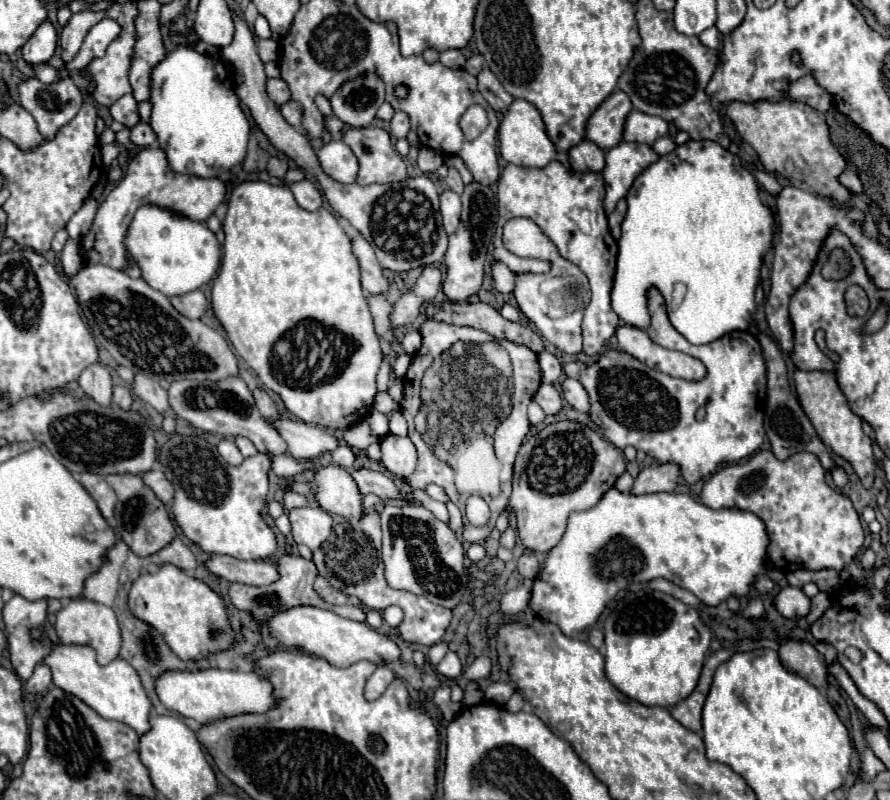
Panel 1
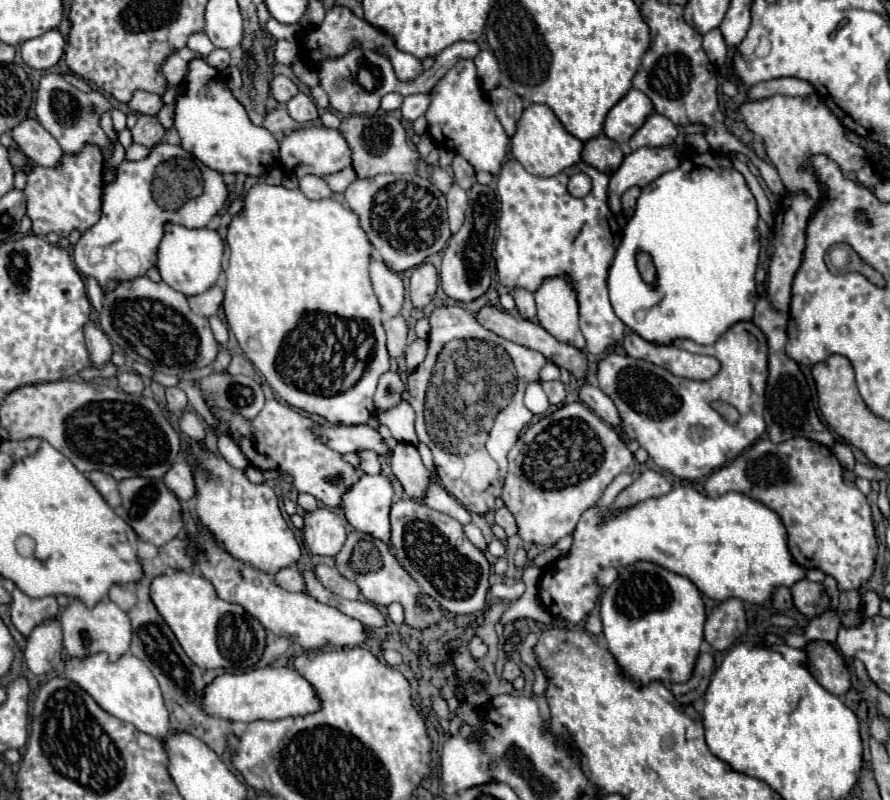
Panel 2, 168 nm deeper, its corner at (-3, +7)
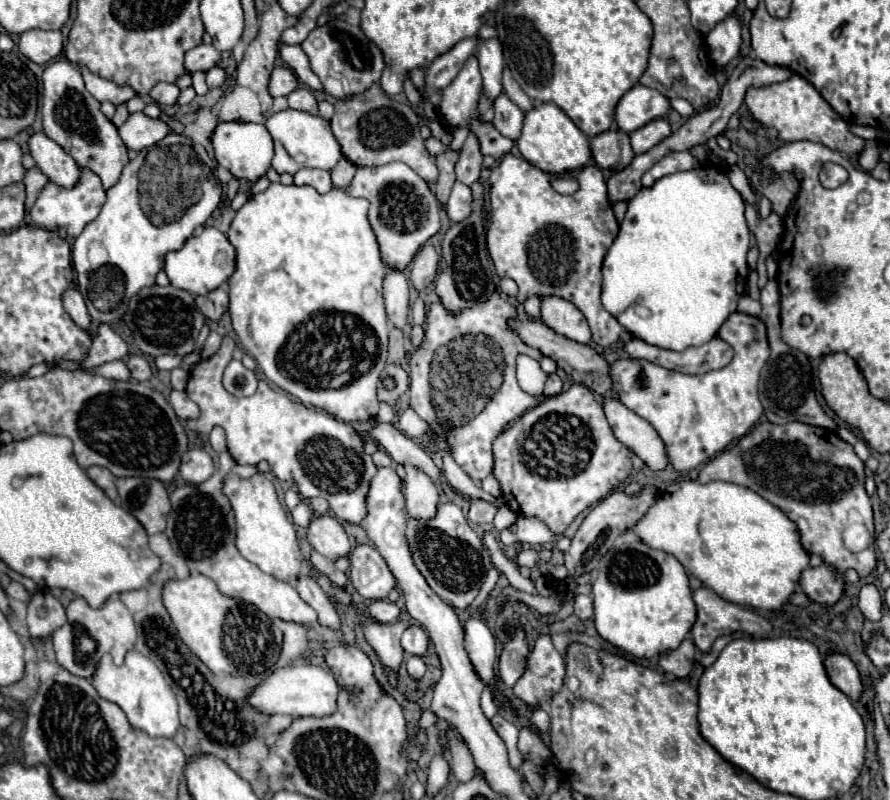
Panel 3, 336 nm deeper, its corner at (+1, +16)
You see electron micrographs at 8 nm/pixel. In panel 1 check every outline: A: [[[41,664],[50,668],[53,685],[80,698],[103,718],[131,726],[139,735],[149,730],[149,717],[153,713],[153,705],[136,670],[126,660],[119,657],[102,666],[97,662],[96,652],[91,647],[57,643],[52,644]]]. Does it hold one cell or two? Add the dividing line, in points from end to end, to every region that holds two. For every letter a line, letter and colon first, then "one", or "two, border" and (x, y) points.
A: one

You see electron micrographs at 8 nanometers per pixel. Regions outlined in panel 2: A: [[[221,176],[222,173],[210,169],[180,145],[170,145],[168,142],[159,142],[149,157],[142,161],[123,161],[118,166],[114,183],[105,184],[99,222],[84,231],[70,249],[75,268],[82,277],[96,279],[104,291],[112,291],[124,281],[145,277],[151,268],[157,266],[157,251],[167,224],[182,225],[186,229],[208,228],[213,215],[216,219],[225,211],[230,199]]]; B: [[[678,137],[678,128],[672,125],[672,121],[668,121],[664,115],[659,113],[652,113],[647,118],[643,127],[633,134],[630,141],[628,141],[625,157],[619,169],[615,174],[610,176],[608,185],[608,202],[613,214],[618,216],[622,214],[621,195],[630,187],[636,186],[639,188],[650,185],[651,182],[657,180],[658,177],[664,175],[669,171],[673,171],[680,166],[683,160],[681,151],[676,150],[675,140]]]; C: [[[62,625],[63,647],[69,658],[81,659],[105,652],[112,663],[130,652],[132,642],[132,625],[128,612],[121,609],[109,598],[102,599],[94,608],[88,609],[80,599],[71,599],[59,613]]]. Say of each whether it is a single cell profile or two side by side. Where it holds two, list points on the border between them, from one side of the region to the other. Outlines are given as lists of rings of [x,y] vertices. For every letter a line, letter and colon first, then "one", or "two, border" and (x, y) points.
A: one
B: two, border (674, 147), (641, 147), (628, 151)
C: one

